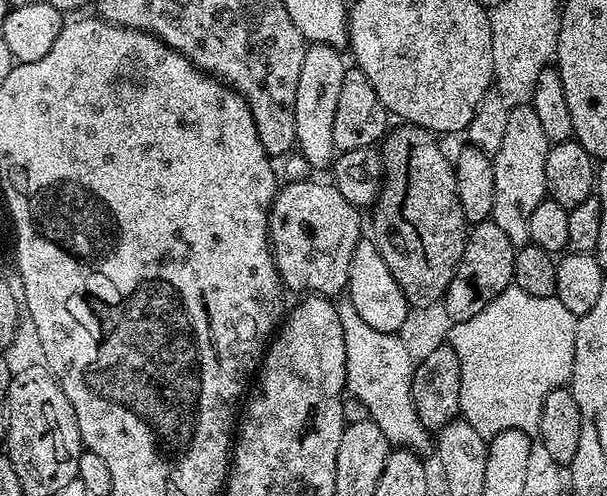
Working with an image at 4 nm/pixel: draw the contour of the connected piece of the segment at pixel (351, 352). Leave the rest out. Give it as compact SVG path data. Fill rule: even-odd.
M352 304L338 306L346 343L345 387L366 408L367 417L381 427L389 445L417 454L431 449L432 438L418 418L413 402L415 361L408 354L397 333L378 331L367 325Z

